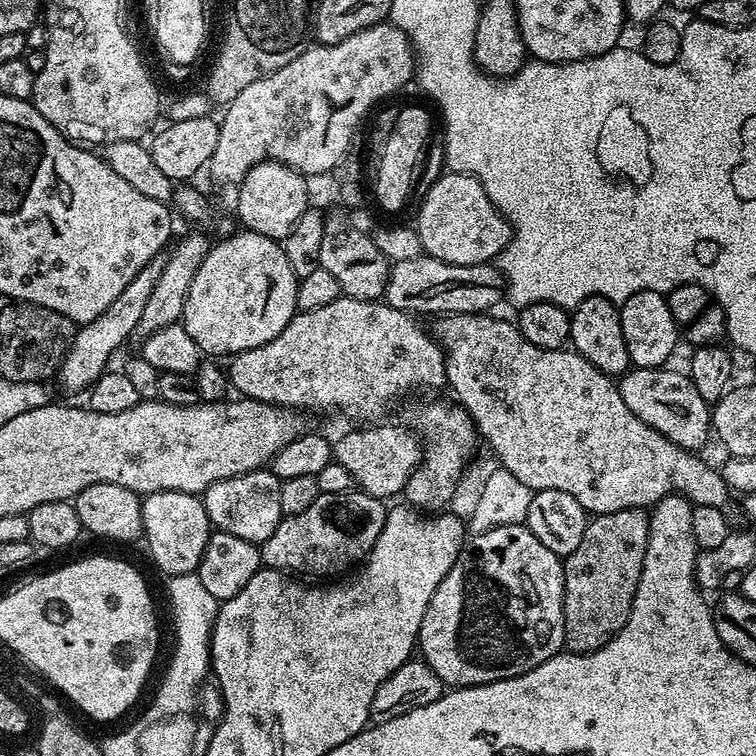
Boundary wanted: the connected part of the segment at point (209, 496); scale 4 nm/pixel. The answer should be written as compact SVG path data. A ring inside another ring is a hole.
M267 467L214 482L202 493L204 509L213 529L234 534L234 538L246 538L246 542L257 546L265 544L284 519L280 482Z

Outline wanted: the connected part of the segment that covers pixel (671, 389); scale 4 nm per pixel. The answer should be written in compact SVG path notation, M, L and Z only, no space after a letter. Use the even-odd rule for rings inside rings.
M672 366L663 368L630 367L619 377L618 387L622 402L634 410L634 414L646 426L658 430L670 442L680 448L700 450L710 440L710 404L698 394L691 375L687 371L675 372Z

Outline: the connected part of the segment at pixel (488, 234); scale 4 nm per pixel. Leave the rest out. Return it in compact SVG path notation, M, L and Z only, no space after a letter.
M445 171L443 175L429 186L414 221L421 249L442 262L458 266L495 261L510 242L512 228L473 176L450 171Z

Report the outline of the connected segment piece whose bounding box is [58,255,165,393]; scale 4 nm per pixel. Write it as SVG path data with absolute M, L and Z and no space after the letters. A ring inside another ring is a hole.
M163 255L155 256L141 272L114 298L112 305L106 309L94 322L81 325L69 341L67 352L64 355L64 361L60 364L58 381L68 392L80 392L92 387L92 384L109 367L112 355L123 346L135 333L138 322L142 318L142 310L146 310L146 302L150 294L154 291L154 282L162 278L165 257Z

